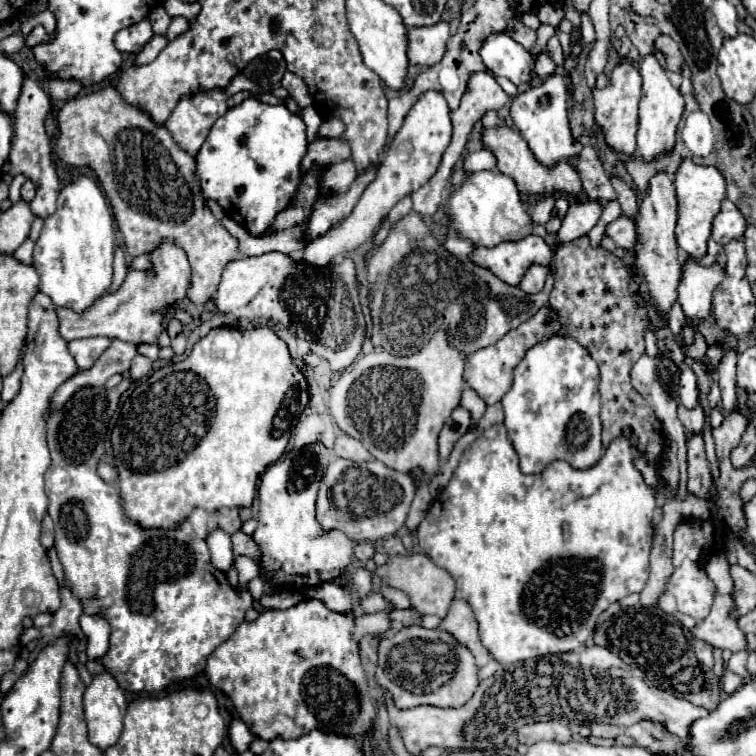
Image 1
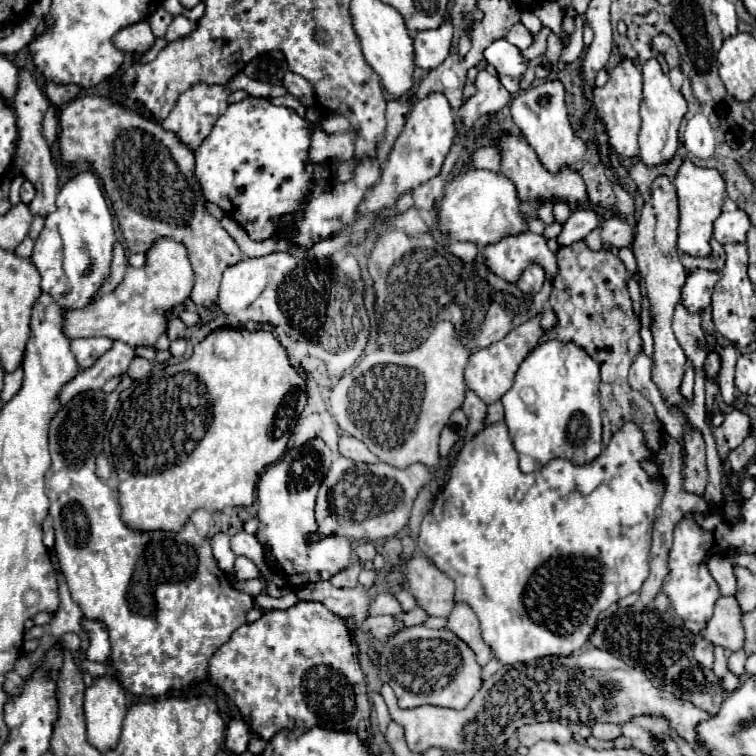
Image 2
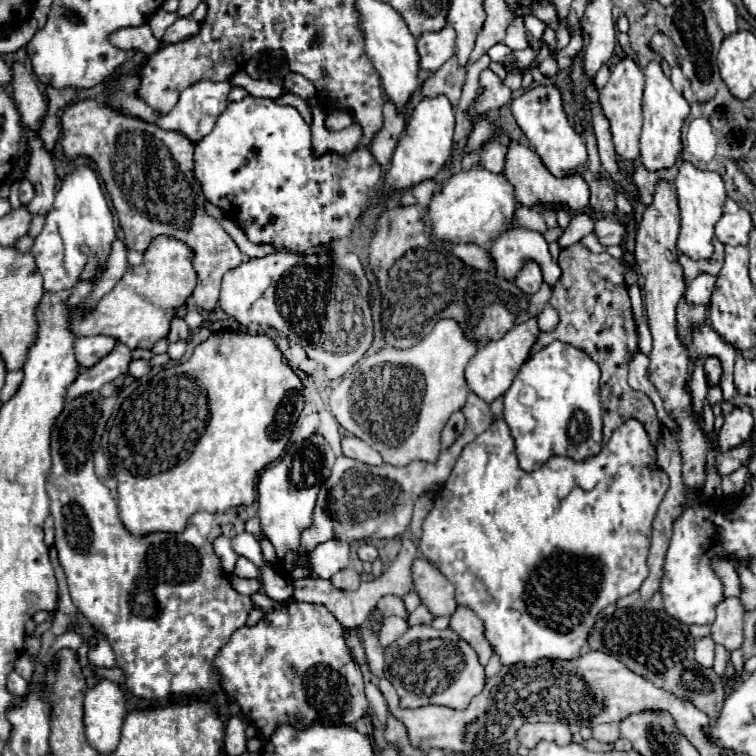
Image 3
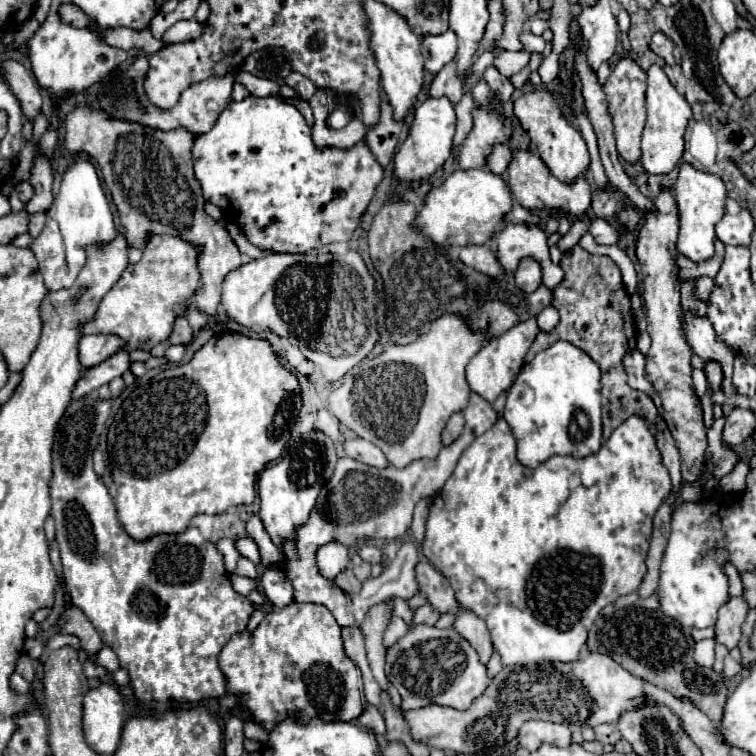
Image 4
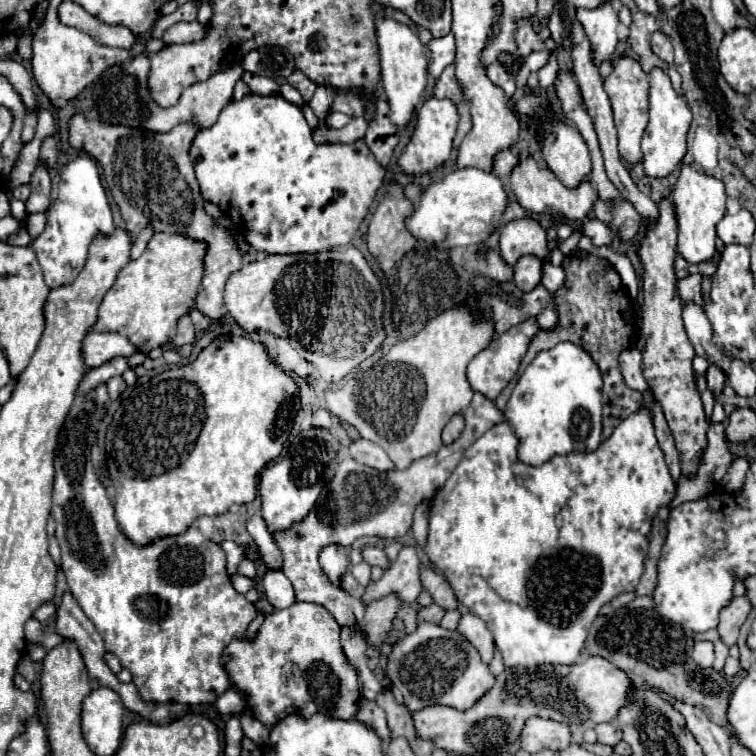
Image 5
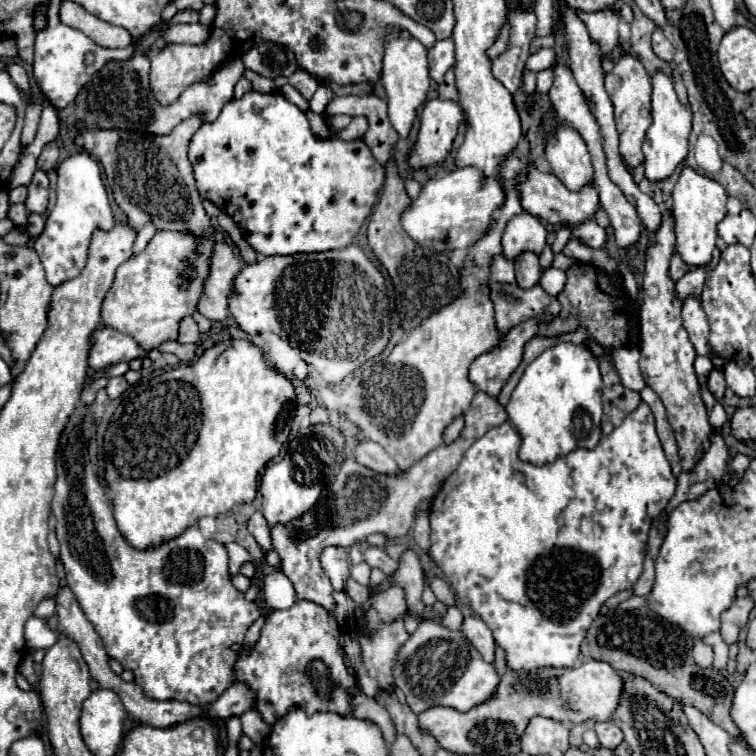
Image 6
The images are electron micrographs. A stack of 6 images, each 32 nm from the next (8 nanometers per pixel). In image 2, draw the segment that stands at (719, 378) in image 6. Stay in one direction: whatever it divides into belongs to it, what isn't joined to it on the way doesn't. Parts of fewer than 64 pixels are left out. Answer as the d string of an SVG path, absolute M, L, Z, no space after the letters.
M710 352L710 354L706 356L704 370L706 370L706 378L716 380L716 376L718 376L718 372L720 372L720 356L718 356L716 352Z

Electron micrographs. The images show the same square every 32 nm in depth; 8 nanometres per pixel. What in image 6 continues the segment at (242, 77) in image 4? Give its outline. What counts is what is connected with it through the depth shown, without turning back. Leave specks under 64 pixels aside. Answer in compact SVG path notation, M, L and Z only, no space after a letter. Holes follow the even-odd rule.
M244 70L244 76L252 82L252 88L258 90L258 92L274 92L274 90L276 90L276 86L274 86L274 82L272 82L270 78L258 76L258 74L252 72L252 70ZM246 72L248 72L248 74L246 74Z

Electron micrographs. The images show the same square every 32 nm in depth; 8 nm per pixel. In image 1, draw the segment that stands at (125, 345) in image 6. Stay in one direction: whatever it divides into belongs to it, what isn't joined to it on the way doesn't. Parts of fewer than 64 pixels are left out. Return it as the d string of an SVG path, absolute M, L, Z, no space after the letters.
M80 338L70 342L70 352L76 358L80 370L92 368L98 356L110 346L110 338Z

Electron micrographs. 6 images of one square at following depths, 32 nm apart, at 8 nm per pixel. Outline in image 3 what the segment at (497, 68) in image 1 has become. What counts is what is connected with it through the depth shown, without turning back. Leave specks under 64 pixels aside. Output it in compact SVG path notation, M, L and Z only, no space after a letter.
M496 44L488 50L488 56L492 58L492 62L504 62L508 58L508 54L512 54L512 50L504 44Z

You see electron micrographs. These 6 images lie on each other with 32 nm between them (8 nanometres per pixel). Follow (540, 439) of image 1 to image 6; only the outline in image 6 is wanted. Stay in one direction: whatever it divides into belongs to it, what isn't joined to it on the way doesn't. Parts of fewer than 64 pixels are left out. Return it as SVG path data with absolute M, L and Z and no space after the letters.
M560 342L544 350L524 372L506 406L512 426L522 434L520 458L536 466L578 448L594 448L602 438L602 376L596 356L582 344Z

